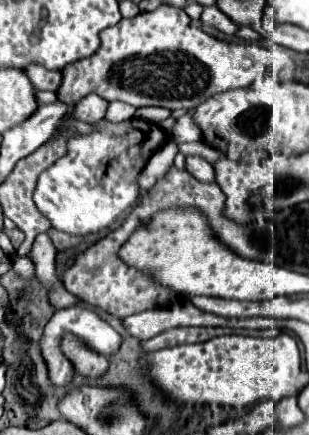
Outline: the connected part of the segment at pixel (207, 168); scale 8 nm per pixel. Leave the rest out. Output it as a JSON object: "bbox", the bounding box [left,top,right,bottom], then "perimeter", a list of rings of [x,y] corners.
{"bbox":[186,155,214,181],"perimeter":[[[188,155],[186,157],[186,169],[198,179],[198,181],[214,181],[214,169],[212,165],[198,157],[198,155]]]}

